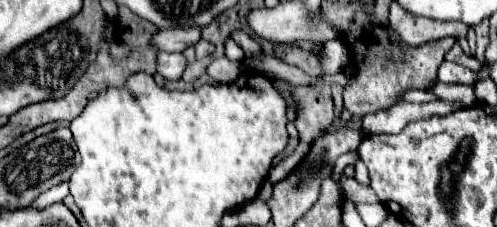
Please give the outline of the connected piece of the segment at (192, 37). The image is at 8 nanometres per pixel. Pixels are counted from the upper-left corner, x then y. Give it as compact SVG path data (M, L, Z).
M167 29L153 35L151 47L159 51L175 53L195 45L199 39L201 39L201 29Z

